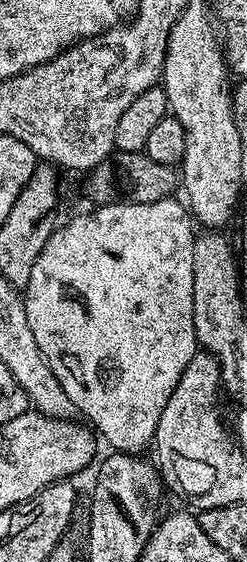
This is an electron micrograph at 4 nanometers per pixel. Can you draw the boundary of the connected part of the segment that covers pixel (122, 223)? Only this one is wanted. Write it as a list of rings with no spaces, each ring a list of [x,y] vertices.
[[[177,198],[157,199],[151,203],[108,203],[93,208],[91,215],[78,215],[71,223],[59,226],[48,237],[44,249],[40,249],[40,257],[36,257],[36,265],[32,265],[32,277],[28,277],[28,285],[24,288],[24,302],[28,325],[32,325],[32,337],[36,337],[36,345],[40,353],[48,361],[52,373],[56,373],[56,381],[68,393],[75,408],[87,415],[89,426],[103,440],[111,443],[118,453],[142,453],[154,442],[156,425],[160,421],[160,413],[164,413],[164,405],[168,405],[168,397],[172,397],[172,389],[180,381],[188,361],[200,350],[194,314],[192,313],[192,281],[194,280],[194,262],[192,249],[196,238],[195,220],[192,218],[187,204]]]

